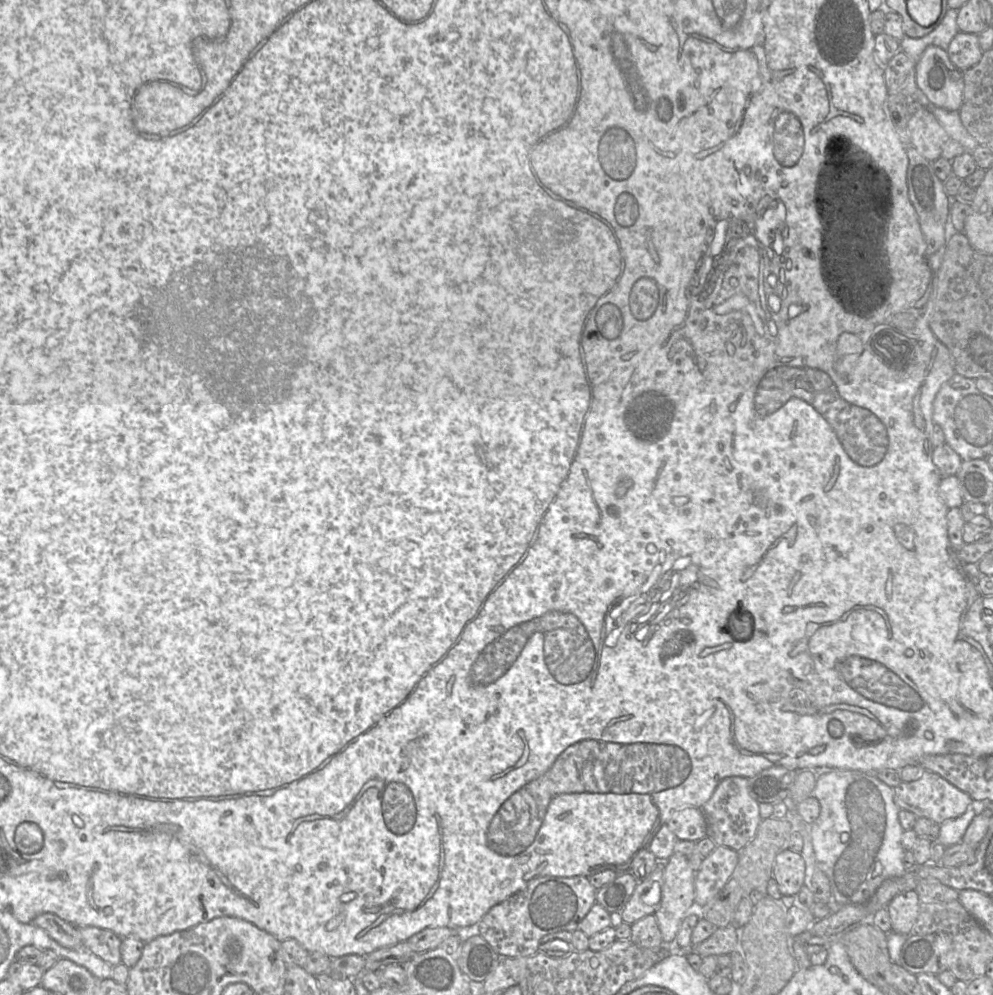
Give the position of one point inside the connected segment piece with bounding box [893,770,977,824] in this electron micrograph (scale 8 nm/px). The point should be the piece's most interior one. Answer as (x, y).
(930, 796)

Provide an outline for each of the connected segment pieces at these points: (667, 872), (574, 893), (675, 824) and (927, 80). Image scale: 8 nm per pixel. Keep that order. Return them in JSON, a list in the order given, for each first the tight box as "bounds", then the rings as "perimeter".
[{"bounds":[654,853,695,945],"perimeter":[[[673,853],[665,862],[661,903],[654,915],[666,945],[673,944],[682,920],[695,909],[695,876],[683,854]]]},{"bounds":[474,876,596,958],"perimeter":[[[587,876],[536,877],[522,890],[493,906],[474,930],[501,957],[528,958],[539,952],[539,941],[543,937],[561,931],[577,930],[579,923],[596,903],[596,891]]]},{"bounds":[666,808,707,841],"perimeter":[[[682,808],[672,813],[666,825],[680,840],[698,841],[707,836],[707,823],[701,808]]]},{"bounds":[916,45,964,111],"perimeter":[[[930,45],[916,63],[916,83],[937,107],[959,111],[964,94],[964,72],[949,59],[946,50]]]}]

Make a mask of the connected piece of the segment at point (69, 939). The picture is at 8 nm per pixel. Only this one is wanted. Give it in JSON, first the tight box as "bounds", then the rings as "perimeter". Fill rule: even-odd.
{"bounds":[32,913,84,950],"perimeter":[[[43,913],[37,916],[32,923],[46,931],[52,939],[65,948],[73,950],[84,948],[79,928],[55,914]]]}

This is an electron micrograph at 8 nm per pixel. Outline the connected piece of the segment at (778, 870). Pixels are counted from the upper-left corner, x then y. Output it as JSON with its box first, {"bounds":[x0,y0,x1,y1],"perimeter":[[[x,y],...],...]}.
{"bounds":[773,848,806,895],"perimeter":[[[789,848],[777,854],[773,866],[773,878],[782,895],[798,895],[804,885],[806,864],[802,855]]]}

